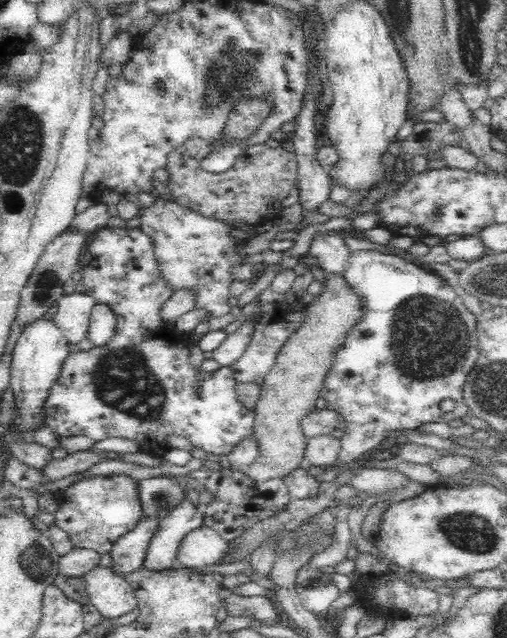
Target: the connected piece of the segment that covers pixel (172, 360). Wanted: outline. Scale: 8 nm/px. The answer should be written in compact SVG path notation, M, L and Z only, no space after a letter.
M104 226L90 235L79 264L83 292L92 295L98 303L110 305L115 314L115 332L104 346L72 352L65 358L44 404L47 412L44 422L53 434L82 435L96 441L104 438L134 440L139 452L155 456L161 463L166 461L166 453L171 448L166 443L170 436L181 436L208 454L219 455L230 454L249 438L255 414L238 400L232 369L208 373L192 365L188 359L189 338L172 338L172 326L162 328L159 308L174 290L158 269L153 239L140 227Z

